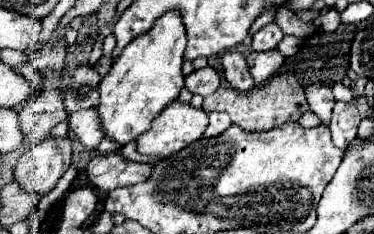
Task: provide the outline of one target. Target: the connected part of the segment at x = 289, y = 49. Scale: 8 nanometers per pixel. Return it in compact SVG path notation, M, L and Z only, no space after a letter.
M284 36L282 42L278 44L278 50L288 58L288 56L294 56L298 52L298 44L300 44L300 38L296 38L296 36Z

